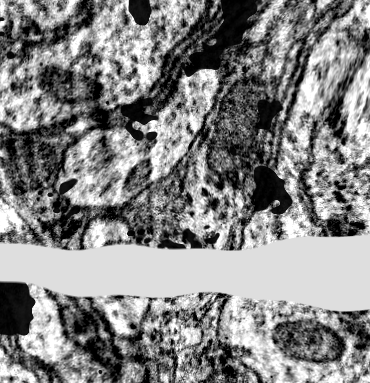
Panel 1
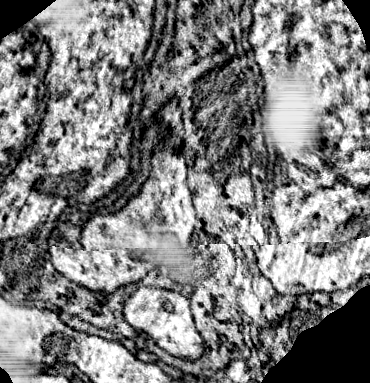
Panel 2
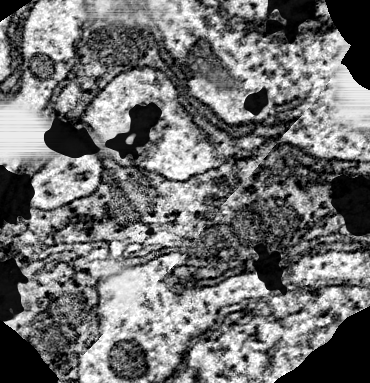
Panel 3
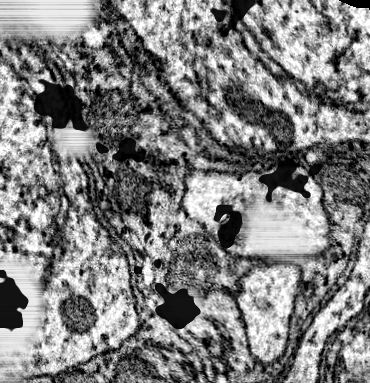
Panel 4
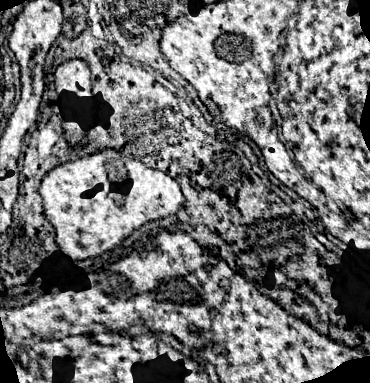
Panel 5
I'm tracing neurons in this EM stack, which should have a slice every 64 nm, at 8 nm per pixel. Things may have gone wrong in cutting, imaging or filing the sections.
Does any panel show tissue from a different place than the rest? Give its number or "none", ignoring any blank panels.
none

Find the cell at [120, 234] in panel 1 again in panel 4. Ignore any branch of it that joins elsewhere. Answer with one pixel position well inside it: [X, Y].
[268, 302]

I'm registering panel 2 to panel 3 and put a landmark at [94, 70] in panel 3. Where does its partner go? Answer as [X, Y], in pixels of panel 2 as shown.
[52, 291]

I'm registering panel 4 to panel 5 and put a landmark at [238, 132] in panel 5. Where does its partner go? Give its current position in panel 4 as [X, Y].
[109, 227]

